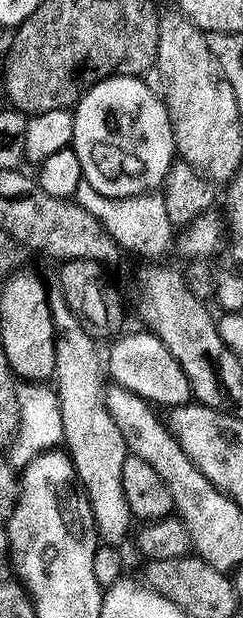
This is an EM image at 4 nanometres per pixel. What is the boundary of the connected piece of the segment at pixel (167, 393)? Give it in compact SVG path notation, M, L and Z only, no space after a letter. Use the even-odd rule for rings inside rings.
M149 331L142 333L123 332L121 336L113 342L110 349L110 361L108 357L108 375L115 384L132 391L137 397L142 397L149 401L151 406L166 405L173 407L176 405L189 405L192 401L188 375L184 375L184 367L164 347L162 340Z

